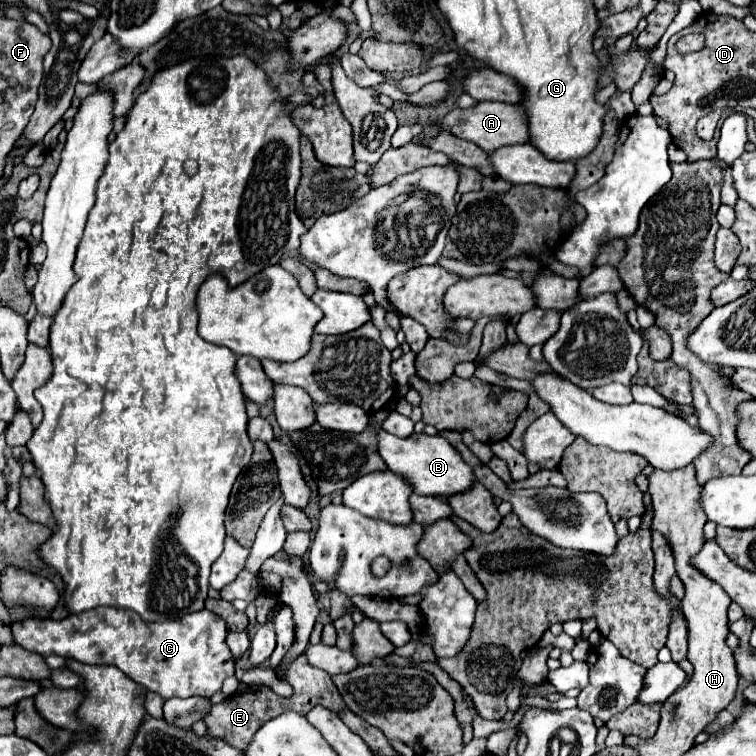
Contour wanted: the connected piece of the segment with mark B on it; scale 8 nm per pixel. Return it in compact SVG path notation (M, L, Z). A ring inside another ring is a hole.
M378 431L378 451L382 455L382 459L386 461L388 469L392 469L394 473L400 473L402 477L406 477L410 481L410 485L414 487L416 493L426 495L426 497L452 497L458 493L464 493L468 489L472 489L472 485L476 483L476 475L474 469L462 459L462 455L440 435L422 435L422 433L414 433L406 439L396 437L392 433L386 431Z

